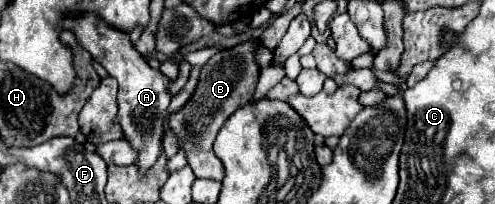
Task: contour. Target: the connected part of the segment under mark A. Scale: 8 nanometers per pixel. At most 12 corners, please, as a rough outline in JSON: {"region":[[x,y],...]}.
{"region":[[98,16],[66,20],[120,84],[118,122],[146,176],[164,152],[170,84]]}

